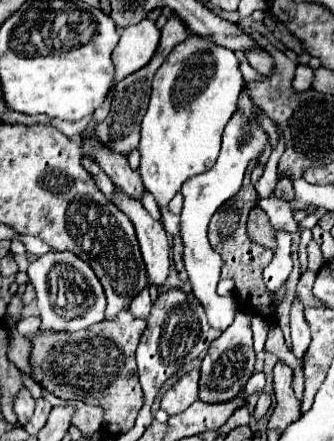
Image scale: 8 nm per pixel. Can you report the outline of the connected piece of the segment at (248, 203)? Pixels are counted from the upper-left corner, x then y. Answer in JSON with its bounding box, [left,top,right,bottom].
[209,156,287,318]

